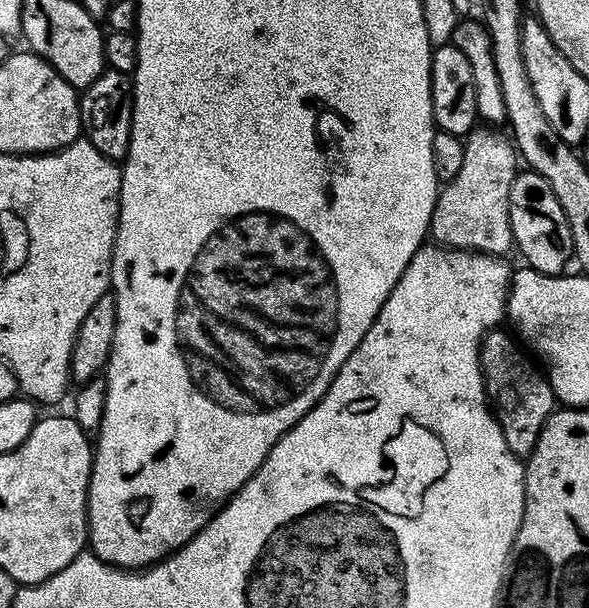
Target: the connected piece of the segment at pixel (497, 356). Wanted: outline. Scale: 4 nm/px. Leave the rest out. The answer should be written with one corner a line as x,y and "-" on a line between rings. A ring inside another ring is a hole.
487,331
482,339
482,381
492,415
504,434
504,442
508,442
508,450
512,450
514,456
525,458
532,454
544,422
556,411
556,401
552,386
539,365
509,331
502,331

